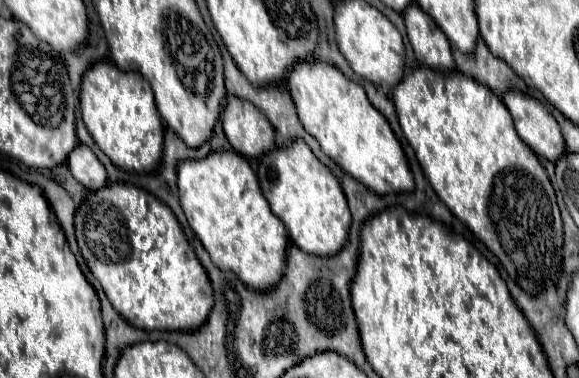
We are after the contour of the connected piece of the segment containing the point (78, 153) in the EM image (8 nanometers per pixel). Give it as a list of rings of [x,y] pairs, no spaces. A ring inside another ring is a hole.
[[[77,145],[67,159],[67,167],[73,173],[73,177],[91,191],[99,191],[107,185],[107,171],[89,147]]]

